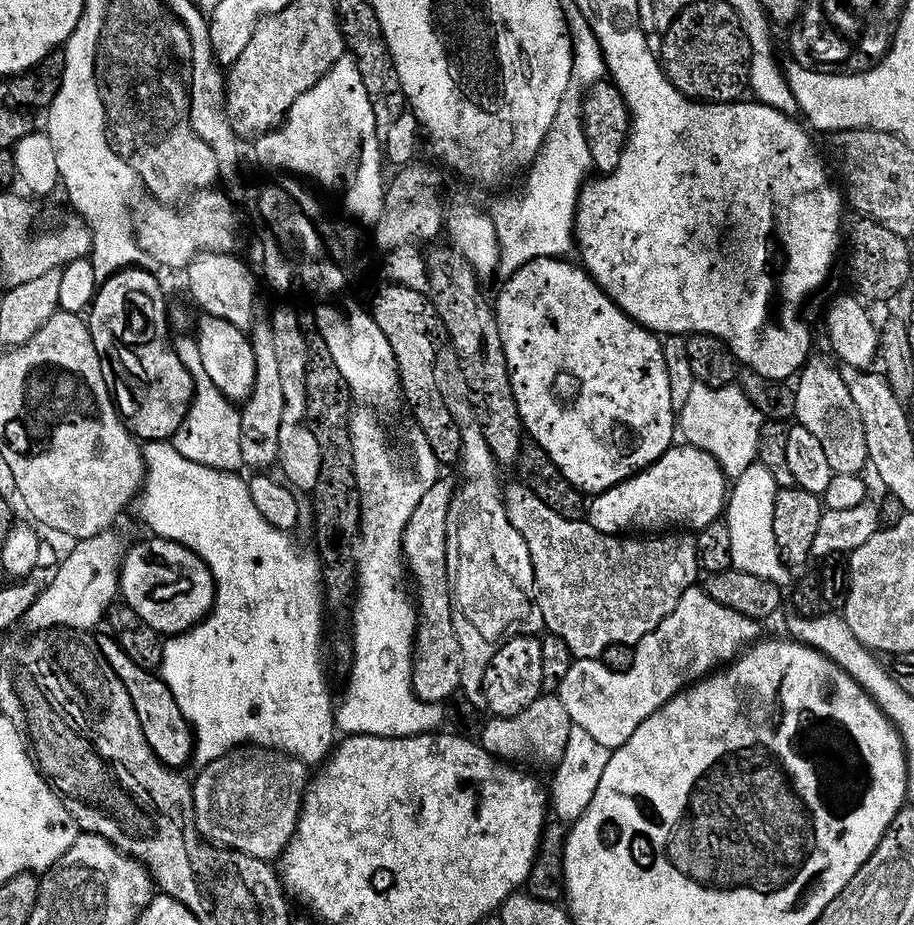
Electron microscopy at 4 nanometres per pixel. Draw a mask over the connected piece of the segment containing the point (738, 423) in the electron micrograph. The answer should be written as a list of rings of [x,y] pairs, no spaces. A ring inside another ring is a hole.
[[[694,386],[686,398],[686,402],[678,408],[678,428],[684,431],[683,439],[694,448],[701,448],[716,457],[721,465],[729,466],[735,460],[748,460],[757,455],[757,444],[762,433],[762,416],[747,396],[732,386]]]

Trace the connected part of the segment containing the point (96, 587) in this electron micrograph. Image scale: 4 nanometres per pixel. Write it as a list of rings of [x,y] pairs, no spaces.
[[[105,530],[85,540],[76,540],[72,550],[63,558],[60,566],[47,584],[36,595],[23,618],[29,631],[44,631],[48,628],[72,628],[91,631],[92,626],[103,621],[106,614],[105,601],[100,601],[108,587],[118,580],[122,557],[122,545],[112,530]]]

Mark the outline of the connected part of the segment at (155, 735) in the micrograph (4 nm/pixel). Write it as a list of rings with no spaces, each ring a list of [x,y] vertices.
[[[102,634],[96,636],[96,645],[100,647],[100,653],[112,663],[124,685],[128,687],[130,698],[134,702],[134,710],[140,719],[142,734],[146,734],[146,742],[150,750],[162,763],[169,768],[183,769],[187,760],[191,761],[194,756],[194,741],[192,739],[192,727],[184,716],[184,711],[178,706],[174,694],[168,688],[168,681],[161,680],[155,671],[143,668],[120,649],[111,635]]]

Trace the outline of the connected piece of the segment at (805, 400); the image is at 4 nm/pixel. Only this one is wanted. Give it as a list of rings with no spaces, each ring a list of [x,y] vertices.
[[[816,360],[813,364],[811,361],[800,369],[796,382],[795,423],[802,425],[814,438],[818,438],[818,446],[822,446],[822,454],[826,454],[826,462],[833,473],[863,473],[863,468],[869,463],[863,422],[839,371],[835,367],[831,368],[824,360]]]

